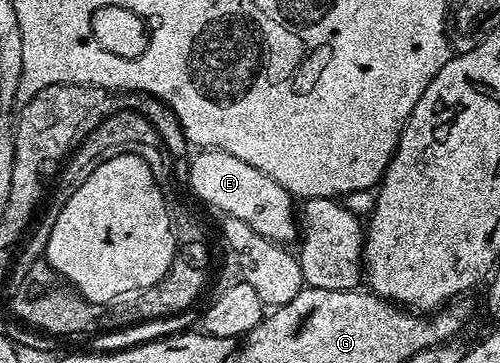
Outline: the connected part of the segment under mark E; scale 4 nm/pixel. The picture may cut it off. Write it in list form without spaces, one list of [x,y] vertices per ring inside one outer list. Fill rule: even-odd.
[[[214,148],[198,151],[196,154],[197,157],[194,155],[188,161],[187,183],[203,203],[218,208],[225,216],[234,216],[239,218],[239,222],[247,222],[251,230],[263,234],[263,238],[268,240],[288,245],[289,240],[298,239],[299,216],[295,211],[295,198],[283,186],[279,186],[275,178],[263,174],[263,170],[255,170],[255,166],[247,166],[247,162],[235,158],[235,154],[227,154]]]

